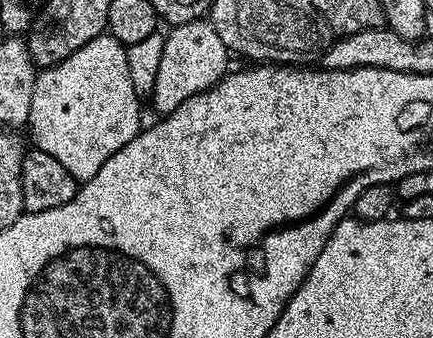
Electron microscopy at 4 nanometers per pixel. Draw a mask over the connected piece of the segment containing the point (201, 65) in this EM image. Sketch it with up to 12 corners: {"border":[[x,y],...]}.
{"border":[[208,20],[174,25],[151,96],[161,115],[213,88],[229,48]]}

